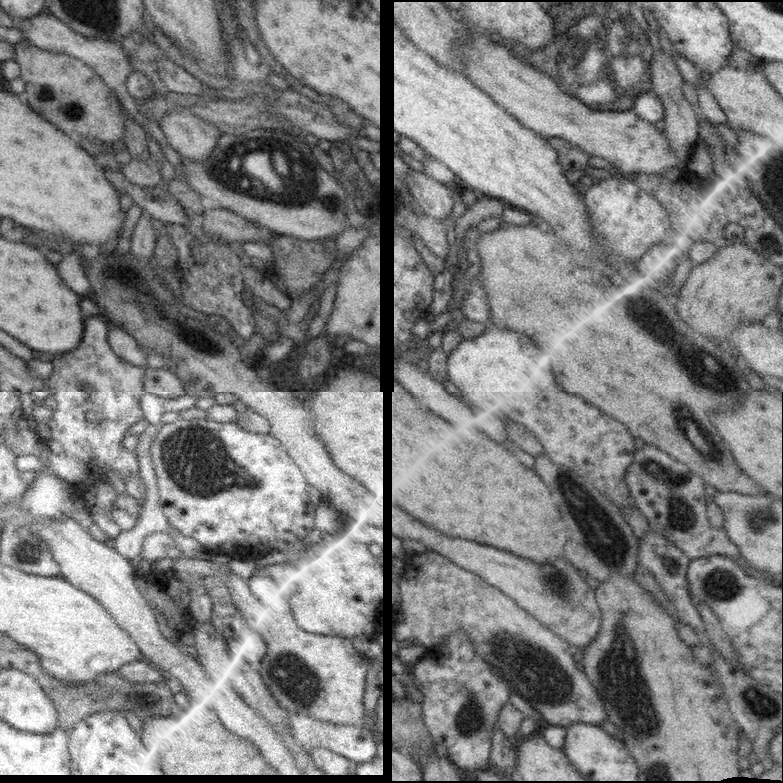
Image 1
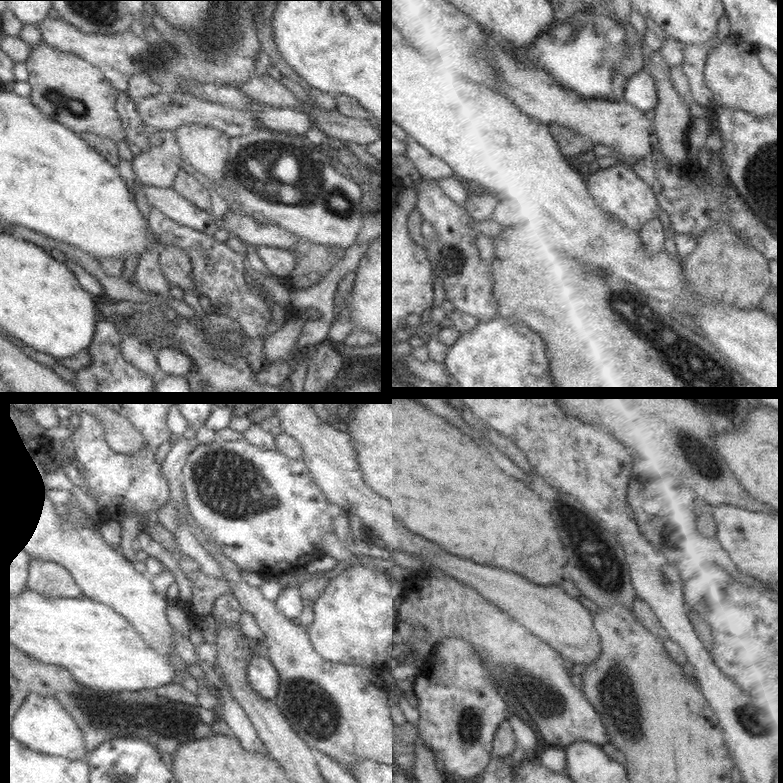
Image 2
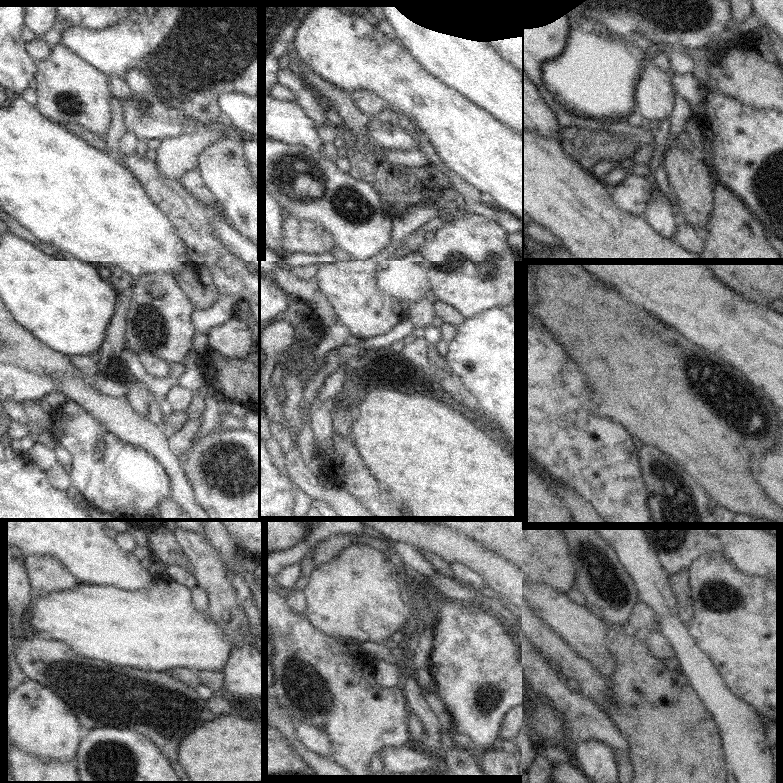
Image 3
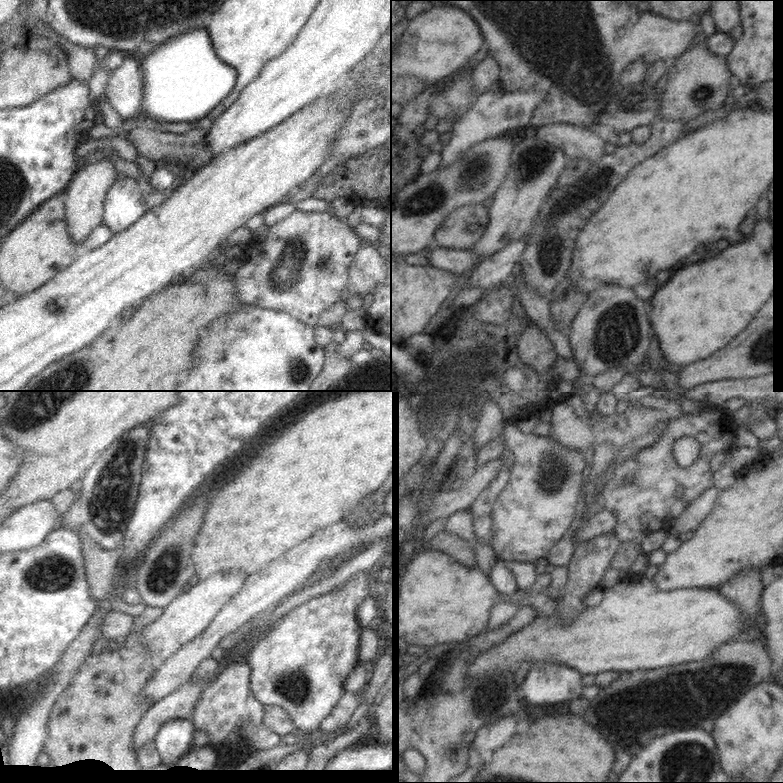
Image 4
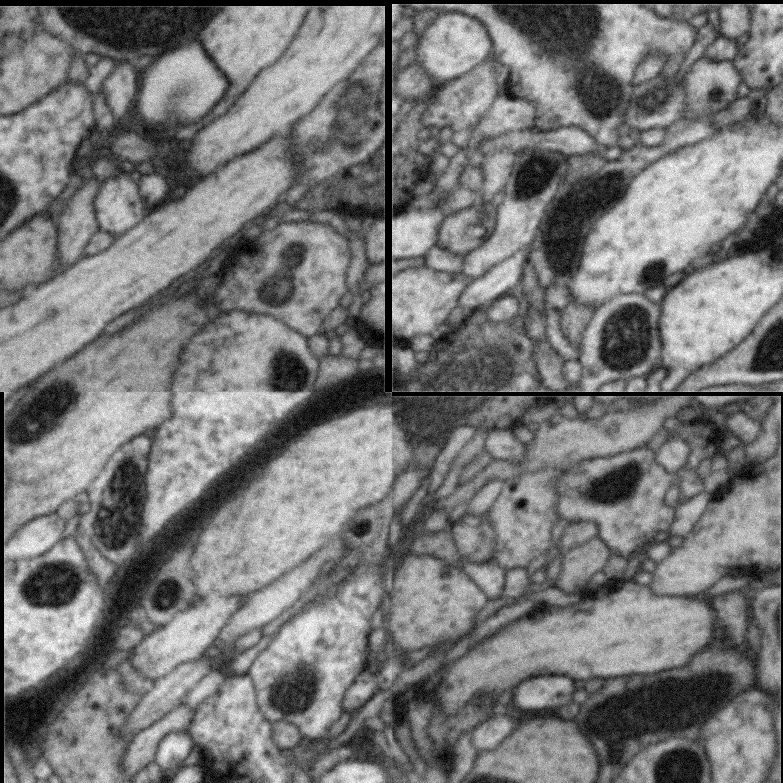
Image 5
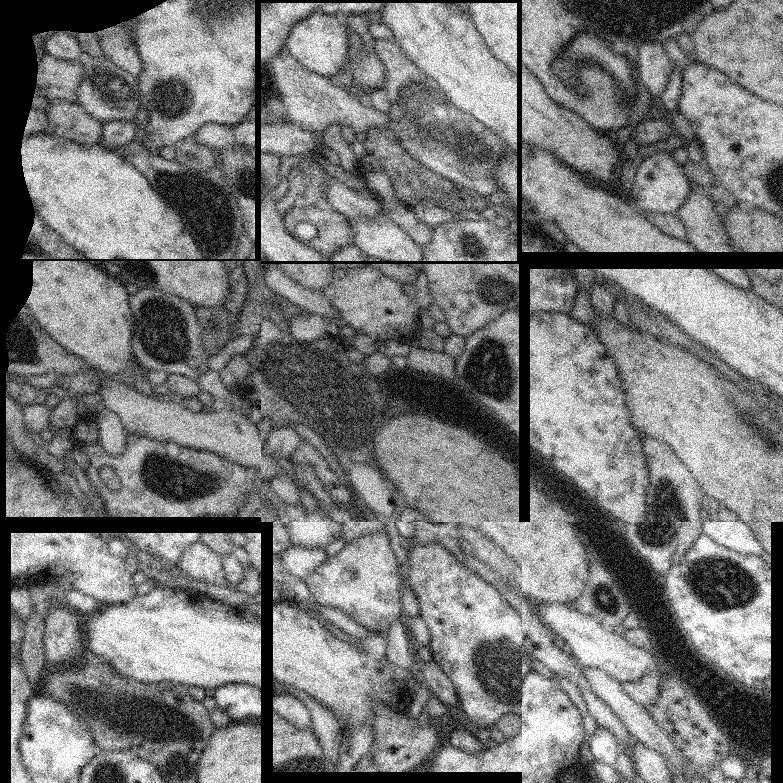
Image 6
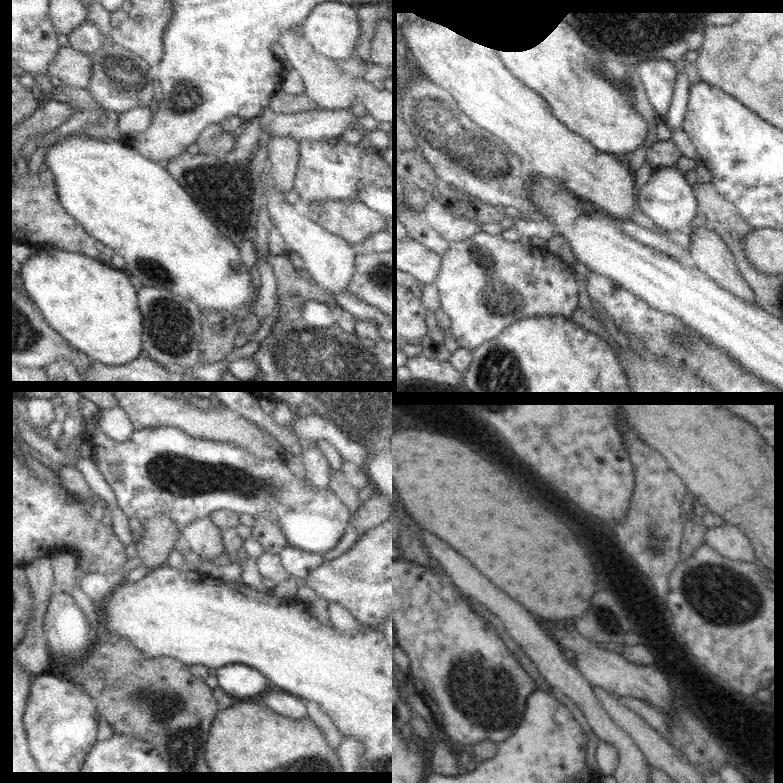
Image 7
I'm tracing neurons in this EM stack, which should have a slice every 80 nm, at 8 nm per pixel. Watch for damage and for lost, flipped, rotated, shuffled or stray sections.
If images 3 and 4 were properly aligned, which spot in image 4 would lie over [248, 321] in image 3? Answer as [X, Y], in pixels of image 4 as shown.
[520, 326]

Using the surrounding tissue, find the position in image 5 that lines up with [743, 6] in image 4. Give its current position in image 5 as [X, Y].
[754, 9]

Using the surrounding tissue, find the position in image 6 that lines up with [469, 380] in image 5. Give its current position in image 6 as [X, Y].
[310, 379]

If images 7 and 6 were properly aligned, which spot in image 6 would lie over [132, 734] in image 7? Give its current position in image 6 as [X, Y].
[129, 755]

